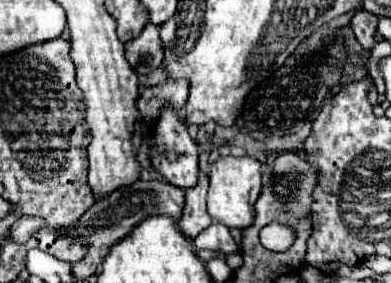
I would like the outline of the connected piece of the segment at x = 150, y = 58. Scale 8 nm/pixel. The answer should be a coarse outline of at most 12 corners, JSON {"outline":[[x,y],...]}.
{"outline":[[147,23],[125,43],[125,59],[145,75],[161,65],[159,27]]}

